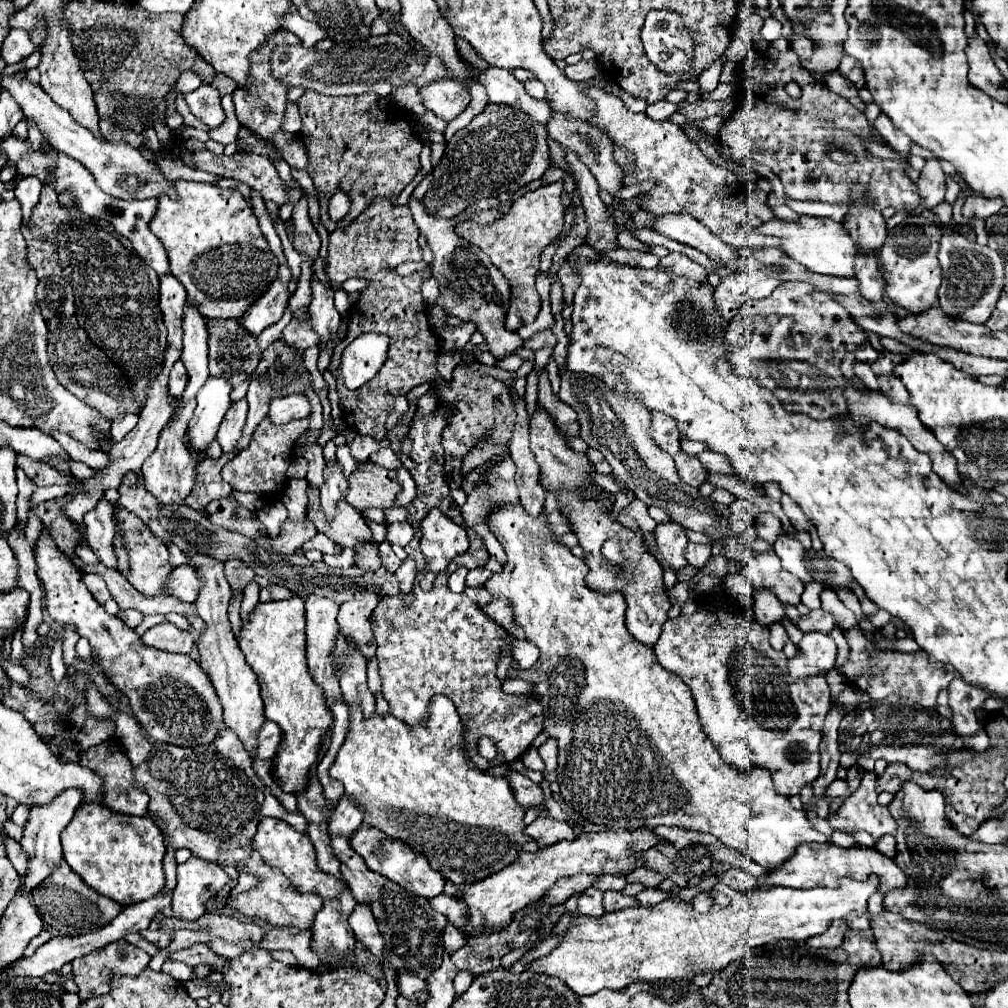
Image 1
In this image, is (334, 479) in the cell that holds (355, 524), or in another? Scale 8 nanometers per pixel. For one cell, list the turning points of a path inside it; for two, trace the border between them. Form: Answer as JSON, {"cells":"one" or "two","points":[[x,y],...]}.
{"cells":"two","points":[[320,488],[321,507],[323,508],[323,511],[326,514],[328,514],[328,516],[334,515],[335,505],[341,499],[344,498]]}

